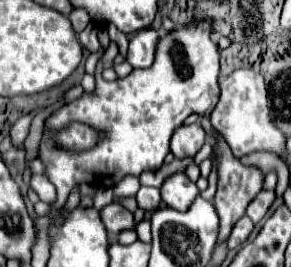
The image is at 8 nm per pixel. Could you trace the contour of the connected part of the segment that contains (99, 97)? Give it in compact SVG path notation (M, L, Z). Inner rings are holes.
M197 20L185 26L179 26L171 32L161 32L159 44L155 48L155 60L149 68L135 68L129 76L117 78L113 82L95 78L95 90L83 92L81 98L65 104L55 110L43 126L43 136L39 142L39 160L45 166L45 178L57 188L57 198L67 202L67 196L73 186L89 182L95 186L105 186L119 182L125 176L139 176L145 170L157 170L165 156L169 154L169 140L191 114L209 114L219 100L219 46L211 40L213 24L211 20ZM71 122L83 122L99 132L99 142L89 150L69 150L55 142L55 134L67 128Z

